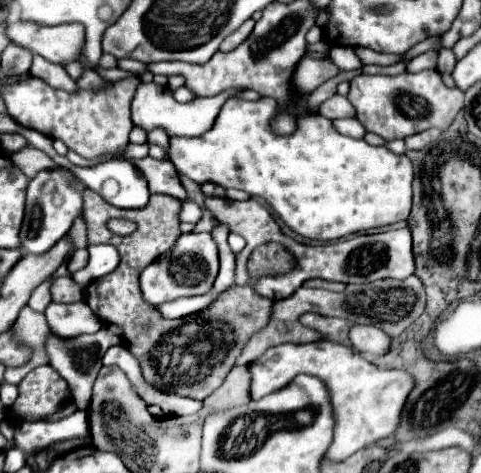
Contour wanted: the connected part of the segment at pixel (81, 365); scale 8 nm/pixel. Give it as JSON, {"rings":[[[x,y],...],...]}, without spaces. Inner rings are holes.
{"rings":[[[104,325],[98,333],[78,335],[72,339],[60,339],[60,337],[54,337],[54,333],[48,333],[48,337],[46,337],[46,355],[50,357],[48,365],[54,371],[58,371],[58,375],[70,385],[72,397],[74,397],[74,403],[78,409],[88,409],[90,397],[92,397],[92,385],[102,367],[102,357],[106,353],[106,349],[116,343],[122,343],[122,331],[116,325]]]}

